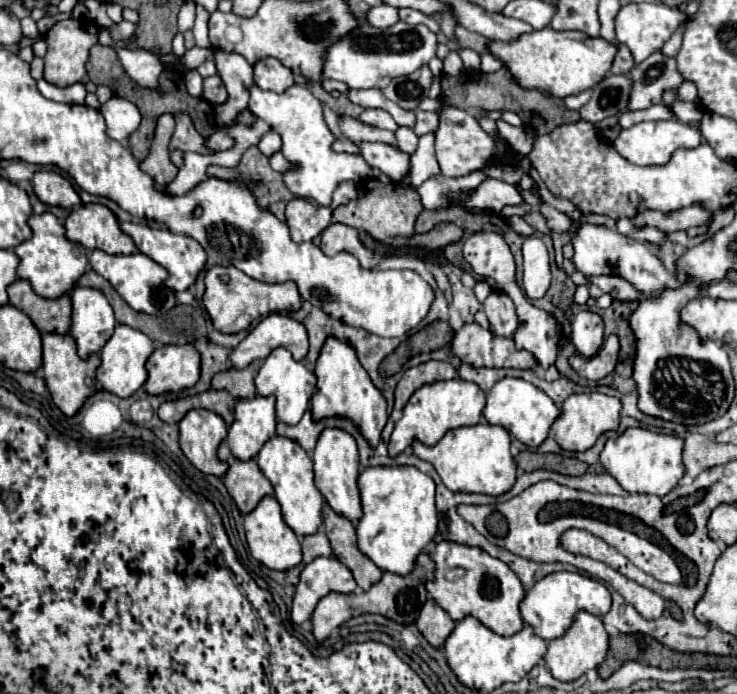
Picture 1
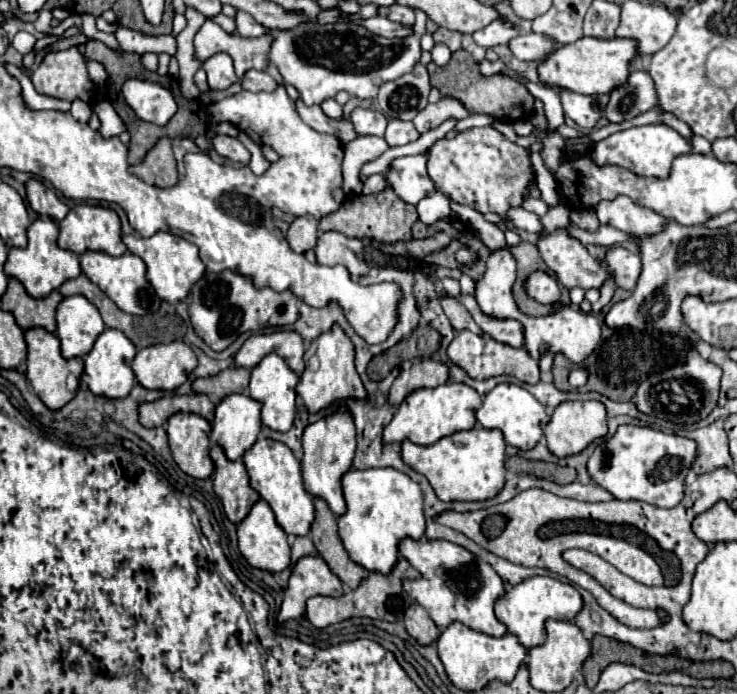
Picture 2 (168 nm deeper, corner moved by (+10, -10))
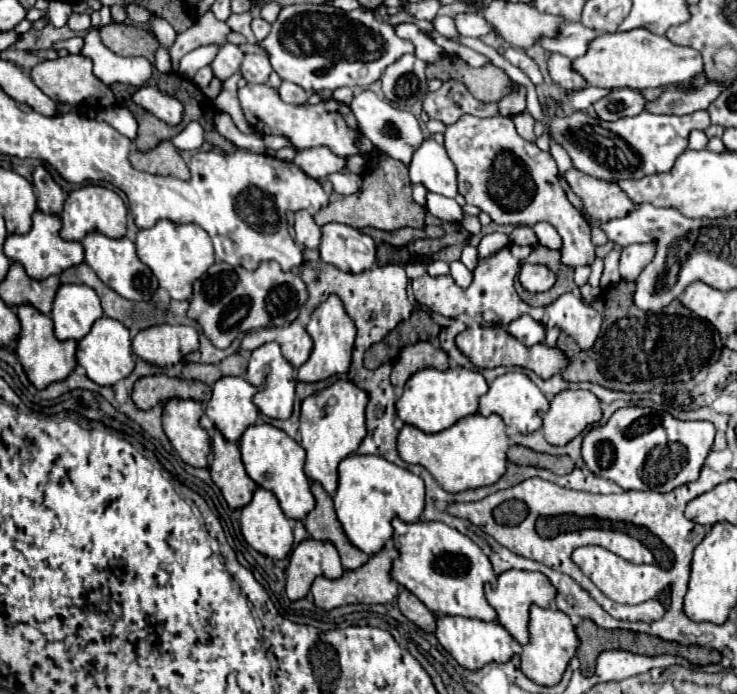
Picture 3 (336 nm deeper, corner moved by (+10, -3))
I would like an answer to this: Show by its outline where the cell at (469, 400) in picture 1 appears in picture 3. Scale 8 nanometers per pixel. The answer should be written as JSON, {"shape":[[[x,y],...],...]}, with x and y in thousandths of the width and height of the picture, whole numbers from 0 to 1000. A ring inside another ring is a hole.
{"shape":[[[628,529],[593,535],[593,532],[574,532],[566,535],[547,561],[547,569],[539,575],[536,589],[539,601],[571,618],[574,624],[596,624],[612,612],[617,612],[623,604],[647,595],[650,572],[661,566],[661,552],[647,535],[636,535]]]}

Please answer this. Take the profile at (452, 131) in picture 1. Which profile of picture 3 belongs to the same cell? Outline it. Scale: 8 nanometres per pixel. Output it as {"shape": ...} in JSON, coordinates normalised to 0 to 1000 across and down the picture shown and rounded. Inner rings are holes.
{"shape":[[[628,166],[620,177],[607,183],[604,215],[620,241],[623,278],[636,295],[650,298],[677,324],[723,324],[729,318],[748,321],[764,347],[761,379],[767,385],[780,388],[807,376],[802,330],[767,284],[767,275],[756,261],[758,246],[748,220],[734,218],[726,206],[704,197],[693,171]]]}

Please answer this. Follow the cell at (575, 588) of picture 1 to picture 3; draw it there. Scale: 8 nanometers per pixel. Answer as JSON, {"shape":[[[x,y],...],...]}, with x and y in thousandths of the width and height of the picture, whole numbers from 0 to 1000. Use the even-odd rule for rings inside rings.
{"shape":[[[685,823],[674,831],[674,843],[664,846],[658,852],[664,872],[674,880],[674,895],[696,915],[696,921],[701,921],[707,929],[712,929],[718,924],[718,875],[720,872],[731,872],[731,875],[745,875],[750,860],[756,860],[756,849],[750,849],[750,843],[745,843],[745,834],[737,826],[712,826],[712,823]]]}

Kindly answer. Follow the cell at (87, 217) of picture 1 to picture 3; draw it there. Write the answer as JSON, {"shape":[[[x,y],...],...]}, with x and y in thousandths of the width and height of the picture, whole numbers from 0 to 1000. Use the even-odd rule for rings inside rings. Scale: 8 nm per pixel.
{"shape":[[[115,267],[107,269],[102,275],[94,278],[91,290],[88,290],[88,301],[83,304],[83,341],[91,347],[110,347],[115,339],[134,333],[151,344],[164,344],[170,339],[170,321],[172,321],[172,298],[164,290],[164,284],[145,272],[145,269],[134,269],[134,267]]]}

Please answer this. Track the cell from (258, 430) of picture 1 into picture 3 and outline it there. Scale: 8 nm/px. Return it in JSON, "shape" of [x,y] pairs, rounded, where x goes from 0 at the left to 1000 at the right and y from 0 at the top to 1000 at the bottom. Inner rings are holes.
{"shape":[[[303,543],[289,555],[286,578],[281,581],[271,612],[280,620],[294,615],[308,635],[322,638],[335,615],[341,615],[351,592],[343,581],[349,561],[330,543]]]}

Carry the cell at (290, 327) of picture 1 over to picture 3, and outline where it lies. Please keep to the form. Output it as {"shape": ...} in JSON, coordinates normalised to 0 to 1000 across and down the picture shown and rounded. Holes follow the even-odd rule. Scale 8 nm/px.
{"shape":[[[398,463],[392,471],[368,471],[368,474],[343,477],[327,491],[327,503],[343,506],[343,503],[349,503],[357,494],[365,494],[365,491],[379,494],[384,514],[400,532],[408,529],[419,517],[419,509],[425,503],[425,491],[422,491],[419,480],[414,477],[414,471],[406,468],[406,463]]]}

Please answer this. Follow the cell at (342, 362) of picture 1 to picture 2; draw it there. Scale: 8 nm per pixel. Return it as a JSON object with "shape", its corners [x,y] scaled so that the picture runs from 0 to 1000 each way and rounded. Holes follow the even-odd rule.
{"shape":[[[452,467],[449,476],[430,484],[414,507],[414,536],[403,553],[403,568],[411,573],[419,594],[433,594],[436,588],[465,573],[495,573],[495,559],[490,545],[482,536],[479,524],[479,493],[463,476],[460,467]]]}

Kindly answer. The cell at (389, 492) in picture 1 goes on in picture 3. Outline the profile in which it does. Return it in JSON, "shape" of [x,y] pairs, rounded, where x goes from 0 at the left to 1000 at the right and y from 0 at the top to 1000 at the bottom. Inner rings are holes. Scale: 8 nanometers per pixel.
{"shape":[[[474,656],[460,667],[460,702],[452,713],[455,739],[474,780],[498,800],[514,797],[533,774],[533,745],[566,754],[577,728],[574,690],[512,656]]]}

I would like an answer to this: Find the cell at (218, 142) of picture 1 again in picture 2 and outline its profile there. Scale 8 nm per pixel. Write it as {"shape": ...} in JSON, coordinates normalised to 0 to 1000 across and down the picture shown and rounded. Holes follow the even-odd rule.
{"shape":[[[292,193],[292,196],[289,196],[289,213],[292,213],[300,225],[305,225],[305,228],[311,228],[311,231],[316,231],[316,233],[335,236],[335,233],[341,231],[338,216],[335,216],[322,199],[316,199],[316,196]]]}

